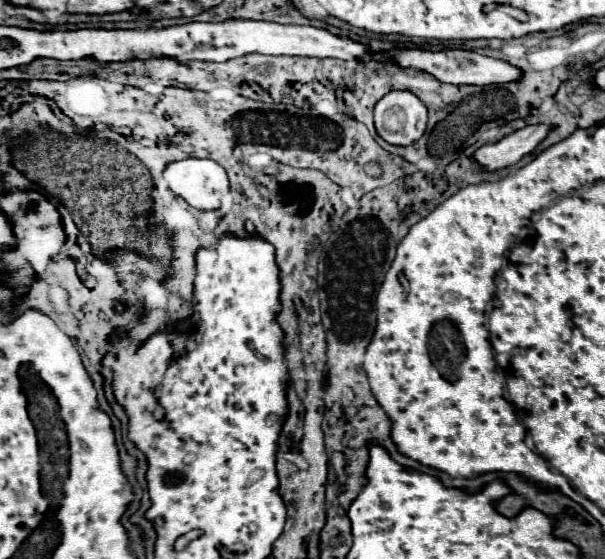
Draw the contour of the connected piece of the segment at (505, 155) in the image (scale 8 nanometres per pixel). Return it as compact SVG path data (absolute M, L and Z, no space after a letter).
M526 126L502 138L500 142L478 148L472 158L486 172L502 170L516 164L524 154L530 154L540 144L540 140L544 140L546 134L548 134L548 126Z

